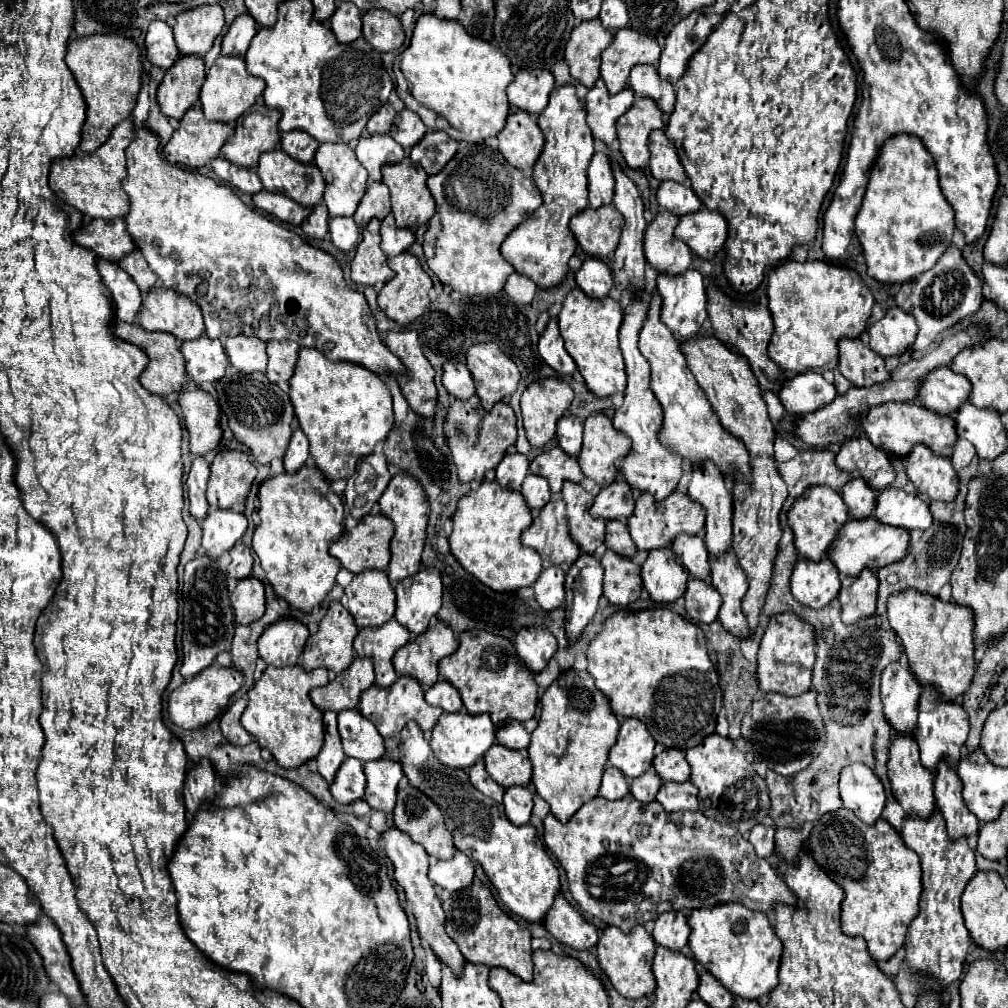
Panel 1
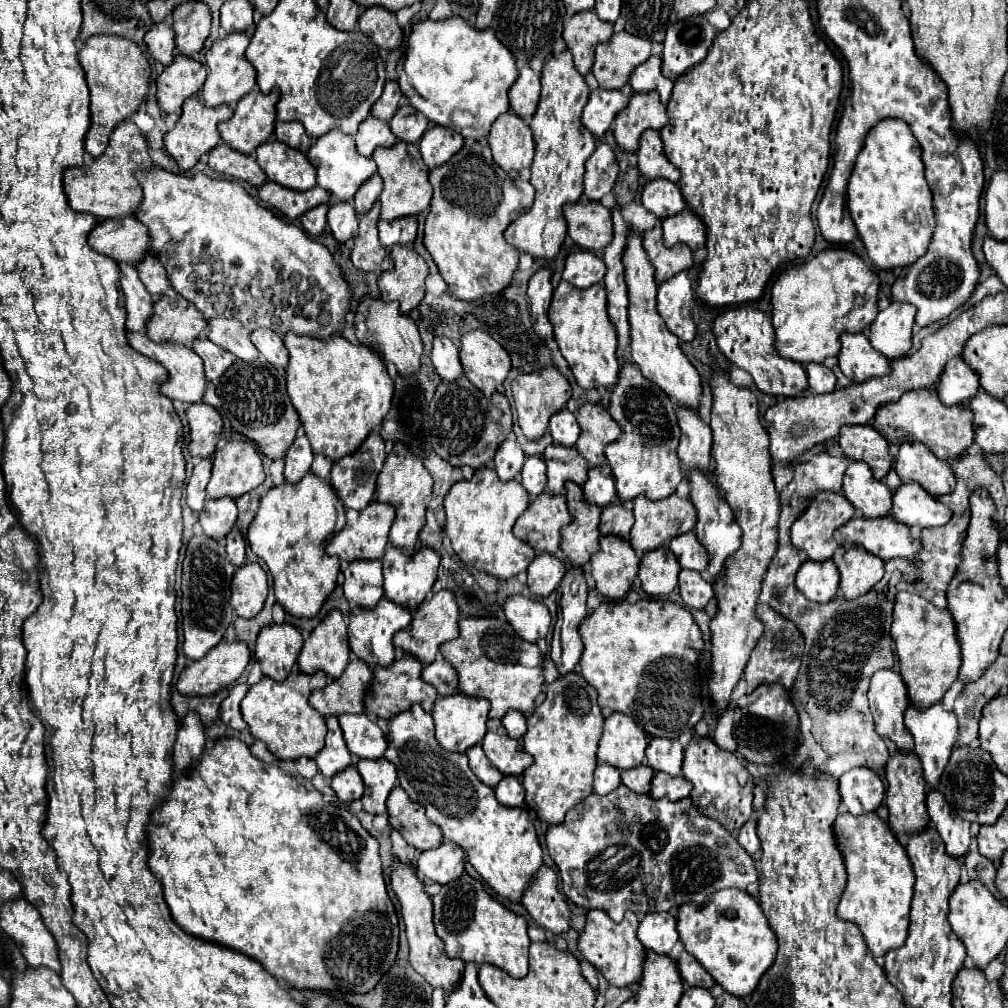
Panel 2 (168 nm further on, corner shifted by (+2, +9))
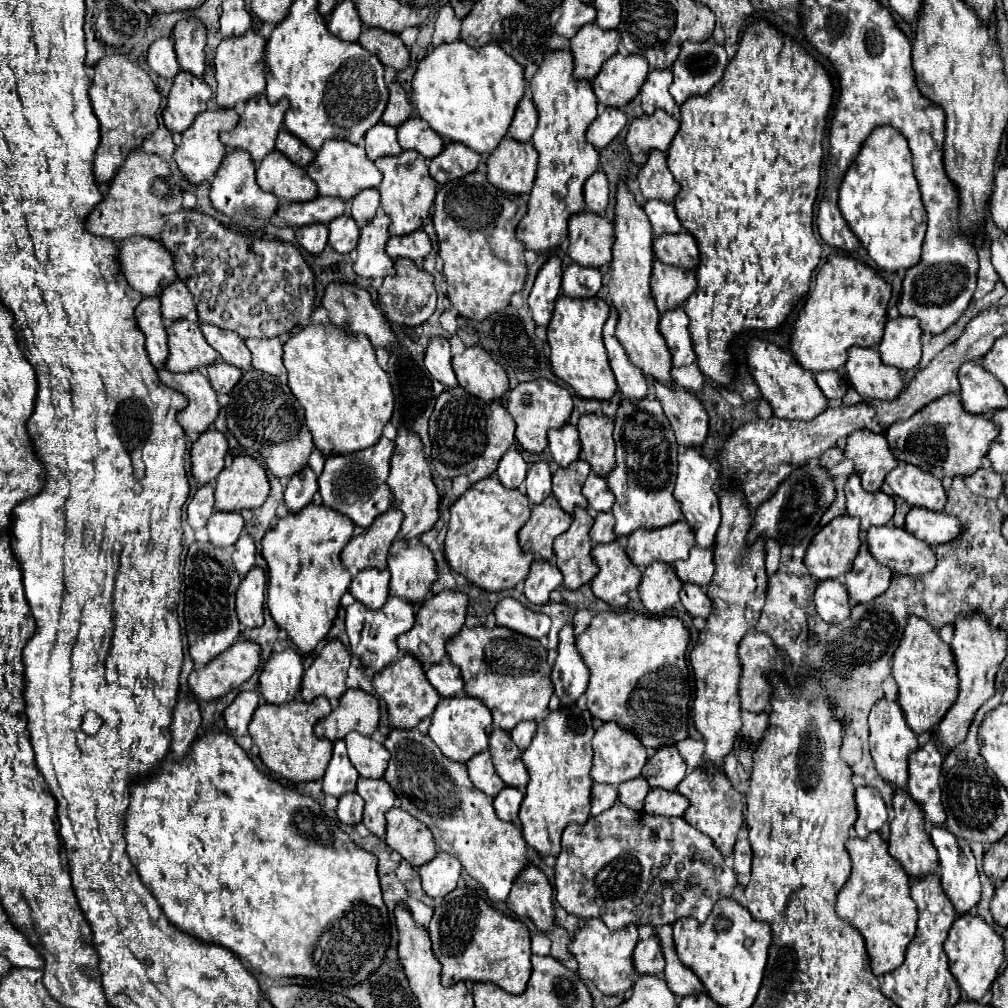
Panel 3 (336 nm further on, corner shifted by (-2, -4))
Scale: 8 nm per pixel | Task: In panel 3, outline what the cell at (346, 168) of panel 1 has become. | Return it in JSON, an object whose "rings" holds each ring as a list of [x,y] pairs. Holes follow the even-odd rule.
{"rings":[[[327,140],[321,150],[317,152],[313,164],[307,166],[307,174],[317,182],[321,196],[337,196],[341,200],[351,200],[357,196],[357,192],[365,188],[379,188],[381,184],[381,172],[377,166],[365,156],[365,150],[361,146],[349,144],[347,140]]]}

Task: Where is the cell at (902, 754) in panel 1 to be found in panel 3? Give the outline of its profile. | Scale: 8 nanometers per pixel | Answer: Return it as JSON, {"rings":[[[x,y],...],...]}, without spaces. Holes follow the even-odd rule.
{"rings":[[[895,788],[893,794],[893,820],[891,820],[891,838],[889,838],[889,852],[895,856],[895,860],[901,862],[905,872],[909,876],[923,876],[923,874],[935,874],[937,872],[937,850],[931,844],[931,838],[925,830],[925,822],[921,820],[921,808],[917,808],[917,802],[905,792],[905,788]]]}

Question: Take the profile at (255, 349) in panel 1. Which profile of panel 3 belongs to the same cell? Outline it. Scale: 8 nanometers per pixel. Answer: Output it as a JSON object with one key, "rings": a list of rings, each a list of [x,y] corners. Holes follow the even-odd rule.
{"rings":[[[201,324],[201,330],[207,342],[219,352],[219,358],[227,364],[237,366],[239,370],[251,370],[251,352],[245,346],[245,340],[233,330],[223,330],[213,324]]]}

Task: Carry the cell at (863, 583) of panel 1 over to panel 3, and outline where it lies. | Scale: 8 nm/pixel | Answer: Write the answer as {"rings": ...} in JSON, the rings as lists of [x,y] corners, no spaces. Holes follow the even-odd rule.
{"rings":[[[863,536],[863,544],[853,562],[853,568],[845,574],[845,586],[849,590],[851,600],[871,602],[889,588],[891,576],[893,574],[889,572],[889,568],[881,568],[881,564],[873,560]]]}

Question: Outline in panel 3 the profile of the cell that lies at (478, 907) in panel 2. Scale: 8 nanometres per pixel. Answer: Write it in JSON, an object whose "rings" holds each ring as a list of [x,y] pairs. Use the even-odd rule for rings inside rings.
{"rings":[[[467,886],[455,888],[435,904],[429,924],[433,952],[443,966],[441,984],[451,986],[459,980],[493,982],[509,994],[523,994],[531,976],[529,928],[489,906],[477,892]]]}

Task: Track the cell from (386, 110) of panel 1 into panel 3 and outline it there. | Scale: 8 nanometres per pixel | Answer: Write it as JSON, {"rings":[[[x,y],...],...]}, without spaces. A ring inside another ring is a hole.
{"rings":[[[393,82],[389,84],[389,102],[387,102],[387,108],[381,116],[381,120],[389,126],[401,126],[411,114],[411,104],[407,100],[407,94],[405,90],[401,88],[399,82]]]}

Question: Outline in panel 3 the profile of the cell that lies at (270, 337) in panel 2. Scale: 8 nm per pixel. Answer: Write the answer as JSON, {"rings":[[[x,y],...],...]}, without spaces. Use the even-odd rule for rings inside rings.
{"rings":[[[247,338],[247,348],[253,352],[253,368],[281,376],[285,374],[283,366],[283,346],[279,338],[269,338],[269,340],[259,340],[259,338]]]}

